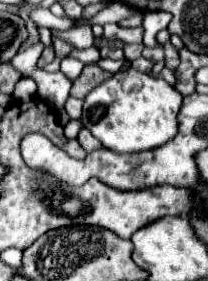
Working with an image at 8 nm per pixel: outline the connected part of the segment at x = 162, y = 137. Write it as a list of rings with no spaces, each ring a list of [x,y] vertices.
[[[127,69],[109,77],[85,97],[81,123],[111,151],[147,151],[167,143],[177,133],[177,111],[181,109],[181,101],[181,93],[161,77],[149,77],[137,69]]]

